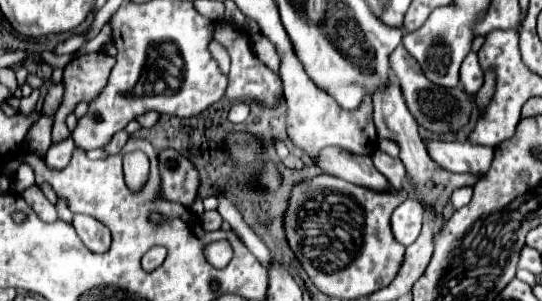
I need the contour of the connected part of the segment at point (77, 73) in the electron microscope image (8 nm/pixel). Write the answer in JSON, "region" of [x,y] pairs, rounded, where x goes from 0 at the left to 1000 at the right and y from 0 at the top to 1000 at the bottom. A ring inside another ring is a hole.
{"region":[[[168,176],[131,203],[120,223],[116,269],[120,269],[120,322],[113,355],[101,375],[98,415],[98,468],[120,462],[131,435],[120,422],[120,395],[127,375],[138,369],[142,342],[157,336],[168,342],[183,309],[194,296],[201,269],[201,243],[212,216],[212,196],[194,176]]]}

